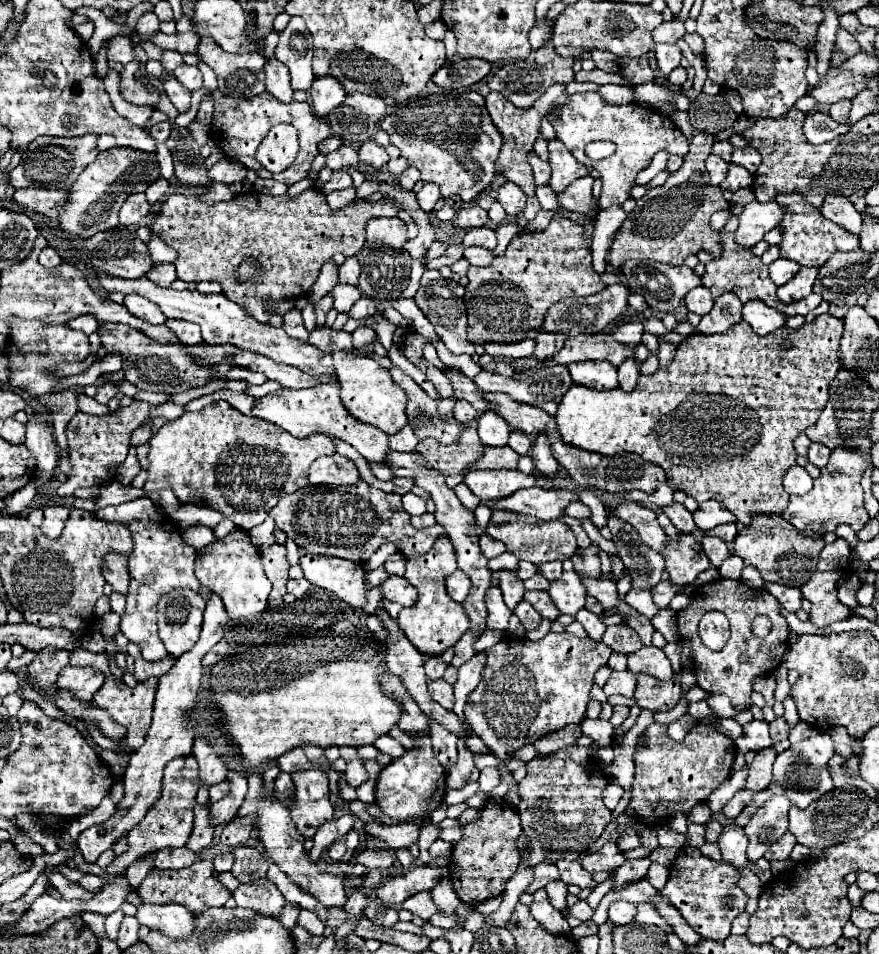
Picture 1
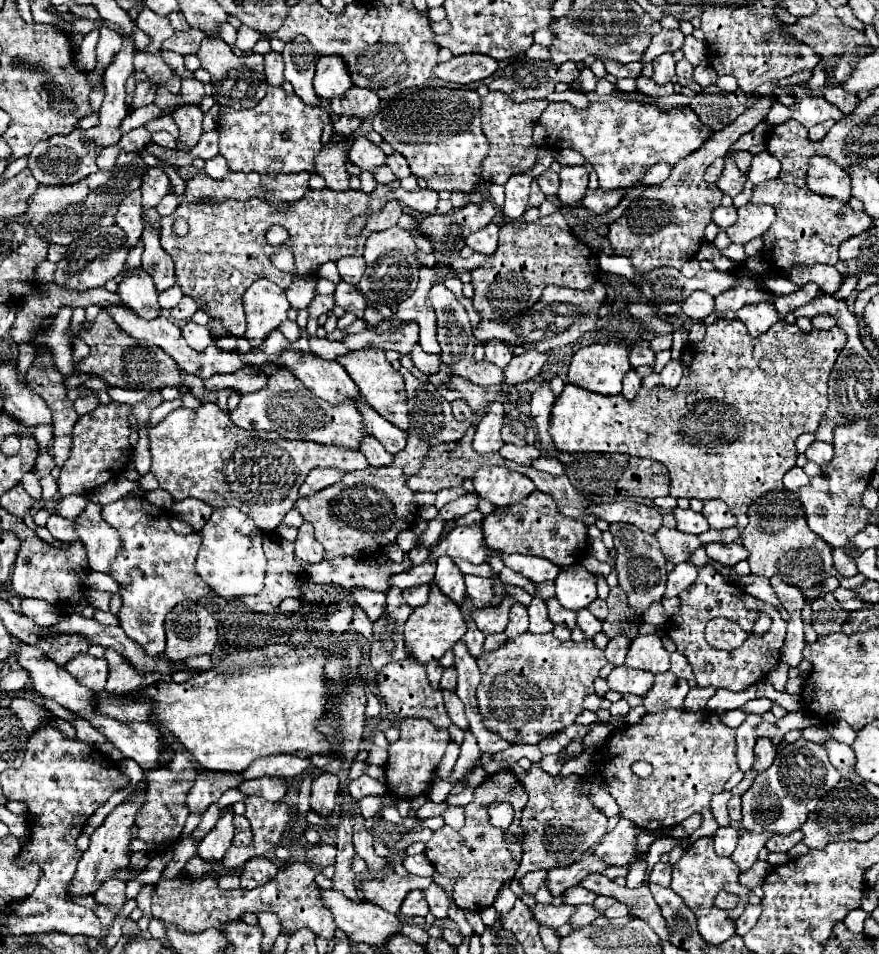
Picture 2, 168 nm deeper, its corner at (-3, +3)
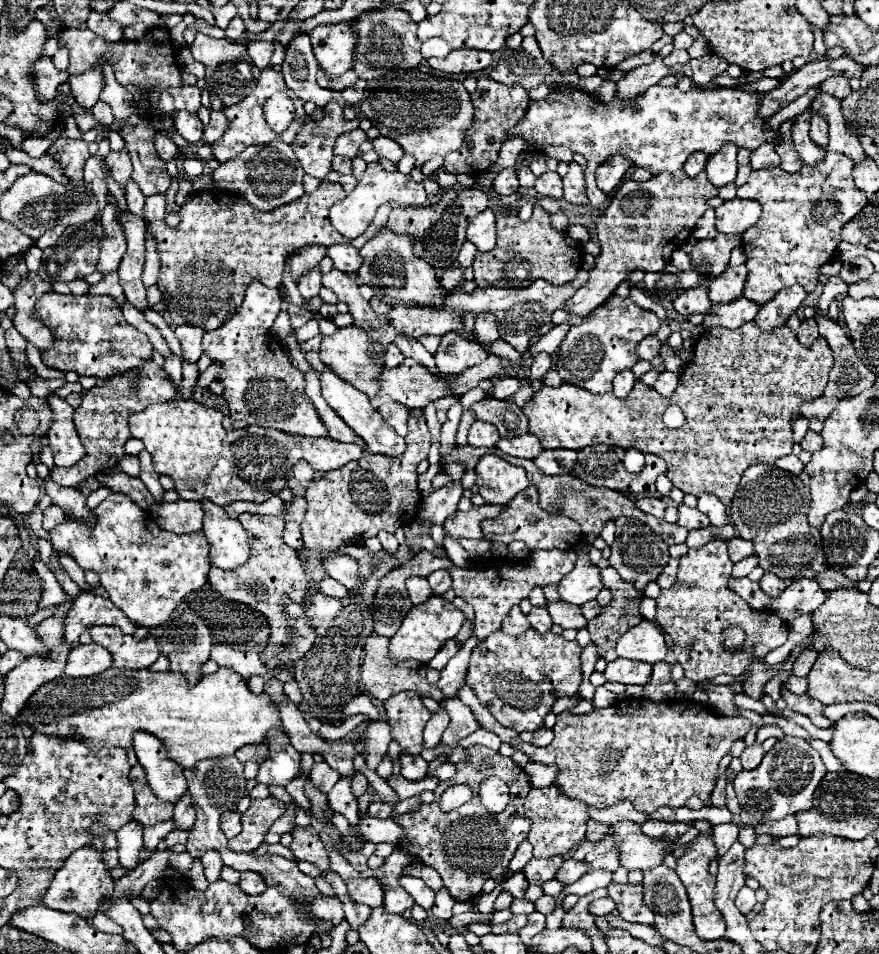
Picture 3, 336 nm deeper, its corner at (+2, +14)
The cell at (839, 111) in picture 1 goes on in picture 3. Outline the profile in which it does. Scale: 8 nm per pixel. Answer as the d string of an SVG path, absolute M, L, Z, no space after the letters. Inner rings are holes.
M842 76L830 77L828 81L822 81L822 83L820 83L820 89L822 89L824 93L828 93L828 95L838 97L838 99L844 99L844 97L852 91L850 85L848 85L848 79Z

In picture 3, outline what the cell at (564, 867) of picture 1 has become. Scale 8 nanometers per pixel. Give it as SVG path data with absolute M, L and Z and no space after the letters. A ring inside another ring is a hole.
M608 885L608 895L614 899L616 909L624 921L654 925L654 913L642 903L642 885Z

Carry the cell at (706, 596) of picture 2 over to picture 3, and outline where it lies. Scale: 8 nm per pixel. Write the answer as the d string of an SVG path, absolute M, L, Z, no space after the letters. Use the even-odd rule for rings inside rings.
M710 541L708 545L690 549L680 559L676 585L672 585L672 589L664 589L656 599L656 621L674 639L676 661L684 667L684 675L694 683L714 679L718 675L738 677L744 673L748 657L762 659L772 649L784 645L788 637L788 627L784 621L780 621L780 617L772 613L772 621L768 621L770 613L752 609L728 587L732 561L726 549L726 541ZM728 625L740 625L746 631L748 653L728 653L726 649L720 649L720 629L726 629Z

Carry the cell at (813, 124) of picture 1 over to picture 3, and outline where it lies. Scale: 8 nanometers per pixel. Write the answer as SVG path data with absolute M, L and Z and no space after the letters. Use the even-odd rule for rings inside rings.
M816 113L812 117L812 125L810 125L810 139L824 149L828 147L828 123Z

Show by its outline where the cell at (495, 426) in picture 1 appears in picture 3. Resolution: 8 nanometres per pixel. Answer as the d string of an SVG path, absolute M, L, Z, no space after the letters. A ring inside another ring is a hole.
M474 421L468 433L468 445L472 447L494 447L498 439L500 435L496 433L496 427L484 421Z

